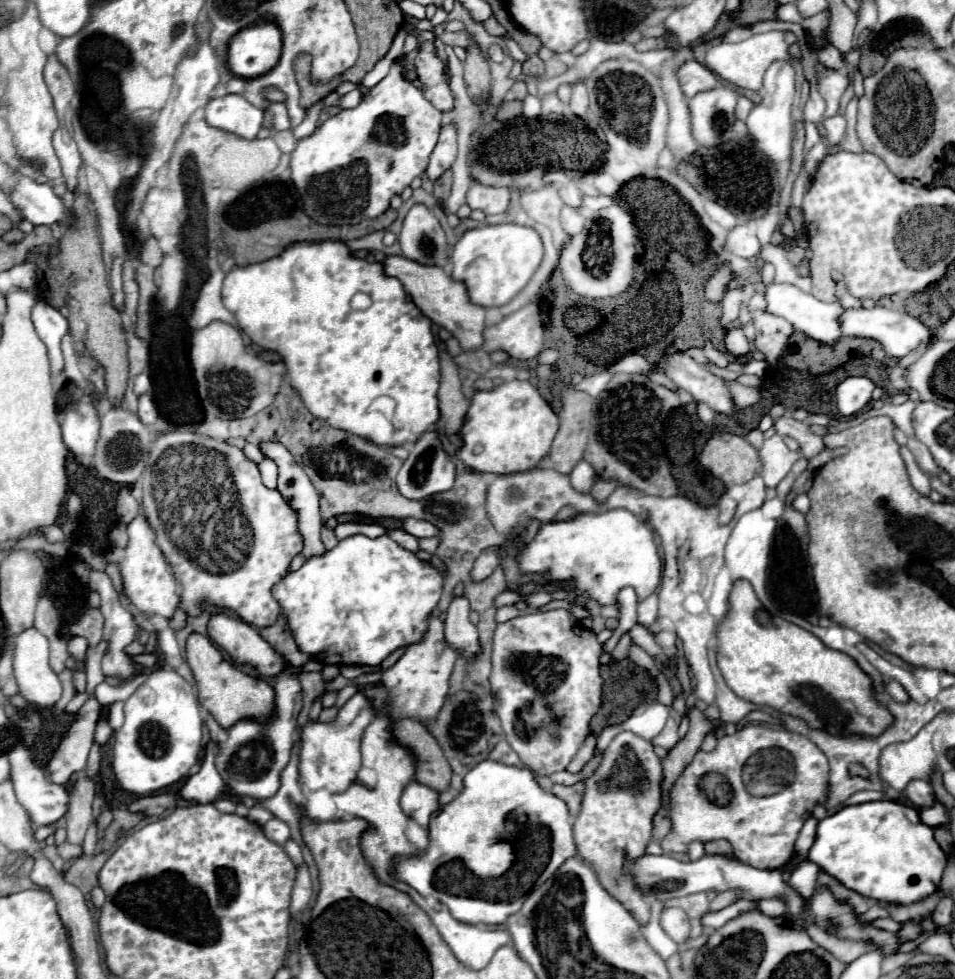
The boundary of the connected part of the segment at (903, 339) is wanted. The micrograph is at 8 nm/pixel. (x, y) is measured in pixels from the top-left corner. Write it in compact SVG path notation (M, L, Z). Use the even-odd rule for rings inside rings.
M873 307L873 309L847 309L845 311L845 321L841 331L847 337L867 337L867 339L875 339L883 345L885 353L891 357L905 357L911 351L915 351L919 345L929 343L931 333L929 329L915 317L911 317L905 311L893 311L893 309L885 309L885 307Z

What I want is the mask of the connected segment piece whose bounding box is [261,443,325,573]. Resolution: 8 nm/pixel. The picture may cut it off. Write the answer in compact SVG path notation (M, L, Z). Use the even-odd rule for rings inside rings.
M263 443L261 445L261 451L265 457L273 459L277 465L279 465L279 483L277 483L277 489L281 491L281 495L289 501L289 505L293 505L293 509L297 511L299 515L299 531L303 535L303 551L293 559L291 567L289 567L289 573L297 571L303 563L307 563L311 557L321 557L325 553L325 547L319 539L319 531L323 527L323 519L321 519L321 513L319 513L319 495L317 491L313 489L309 477L305 475L305 471L297 465L297 461L293 461L293 455L281 445L281 443Z

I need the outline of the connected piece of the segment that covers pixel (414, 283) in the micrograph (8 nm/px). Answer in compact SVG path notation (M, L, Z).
M387 257L383 263L385 273L391 277L397 277L403 285L403 289L411 295L413 303L425 313L433 323L453 333L453 337L459 341L461 349L471 353L479 351L483 347L483 329L485 329L485 307L471 303L469 291L465 283L451 279L447 269L443 267L431 267L431 265L417 265L415 261L409 261L405 257Z

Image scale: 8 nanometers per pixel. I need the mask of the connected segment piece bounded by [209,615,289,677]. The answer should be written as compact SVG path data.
M213 615L211 623L209 623L209 637L219 647L223 647L237 665L251 665L263 677L277 677L279 673L283 673L283 671L289 669L289 661L283 655L279 655L277 649L271 647L257 633L257 629L253 629L251 625L247 625L241 619L235 619L235 617L229 617L229 615Z

